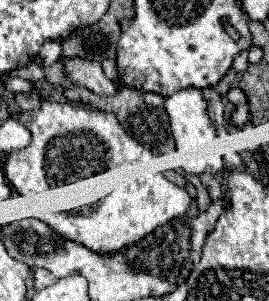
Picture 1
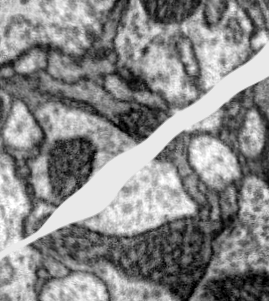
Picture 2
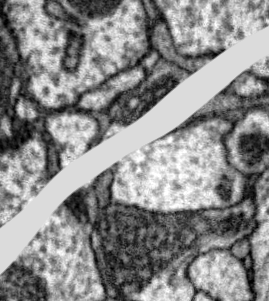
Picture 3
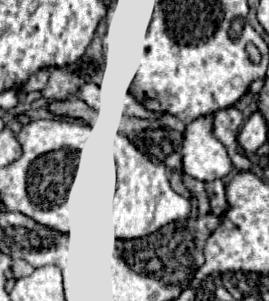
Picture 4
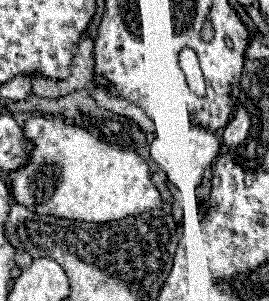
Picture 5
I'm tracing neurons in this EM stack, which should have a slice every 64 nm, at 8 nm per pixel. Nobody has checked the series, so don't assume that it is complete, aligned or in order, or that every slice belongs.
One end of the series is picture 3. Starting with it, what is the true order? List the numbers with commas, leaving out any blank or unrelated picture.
3, 5, 2, 4, 1

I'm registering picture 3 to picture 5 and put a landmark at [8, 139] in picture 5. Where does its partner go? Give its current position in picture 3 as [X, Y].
[259, 134]

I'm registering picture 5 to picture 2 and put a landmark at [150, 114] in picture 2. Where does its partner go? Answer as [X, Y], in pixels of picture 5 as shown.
[127, 123]

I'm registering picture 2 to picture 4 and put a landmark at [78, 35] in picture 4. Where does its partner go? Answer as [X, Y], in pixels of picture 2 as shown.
[91, 18]

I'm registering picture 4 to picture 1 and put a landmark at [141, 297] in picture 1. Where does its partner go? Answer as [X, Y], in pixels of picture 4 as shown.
[147, 296]

